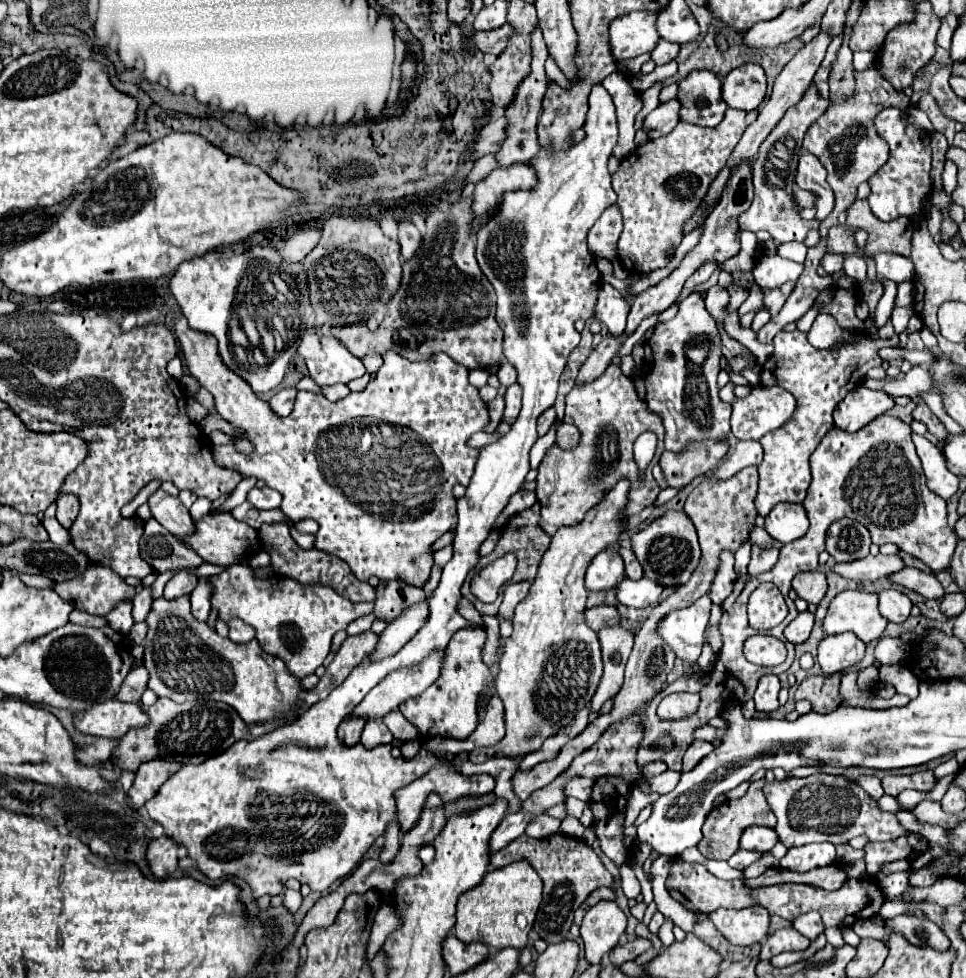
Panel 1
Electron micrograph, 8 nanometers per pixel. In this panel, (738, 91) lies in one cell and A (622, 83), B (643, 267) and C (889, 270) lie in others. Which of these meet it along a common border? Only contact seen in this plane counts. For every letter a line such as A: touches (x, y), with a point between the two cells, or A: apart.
A: apart
B: touches (742, 109)
C: apart

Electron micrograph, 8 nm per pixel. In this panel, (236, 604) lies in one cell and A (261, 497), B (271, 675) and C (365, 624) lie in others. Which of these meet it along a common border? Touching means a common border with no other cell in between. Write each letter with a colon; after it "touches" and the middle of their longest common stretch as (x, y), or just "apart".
A: apart
B: touches (278, 658)
C: touches (357, 618)

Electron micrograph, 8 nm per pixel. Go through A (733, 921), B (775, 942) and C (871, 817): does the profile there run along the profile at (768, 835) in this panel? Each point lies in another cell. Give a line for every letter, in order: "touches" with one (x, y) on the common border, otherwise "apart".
A: apart
B: apart
C: touches (776, 833)

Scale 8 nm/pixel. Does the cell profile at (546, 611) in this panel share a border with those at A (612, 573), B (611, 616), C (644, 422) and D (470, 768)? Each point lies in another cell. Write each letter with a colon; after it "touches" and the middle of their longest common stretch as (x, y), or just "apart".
A: touches (590, 563)
B: touches (588, 623)
C: touches (600, 501)
D: touches (492, 757)

